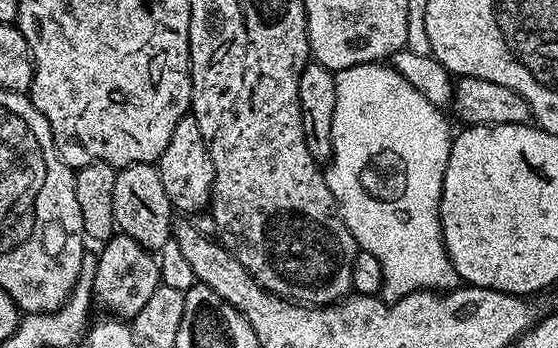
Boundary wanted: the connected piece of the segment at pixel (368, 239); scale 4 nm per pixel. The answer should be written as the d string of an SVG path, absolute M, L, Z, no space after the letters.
M367 62L335 71L334 75L337 104L333 116L333 152L324 170L324 181L357 247L378 256L384 277L383 297L395 300L416 290L453 289L458 282L456 269L448 259L440 227L442 180L454 137L454 130L444 119L445 111L430 104L390 64Z

